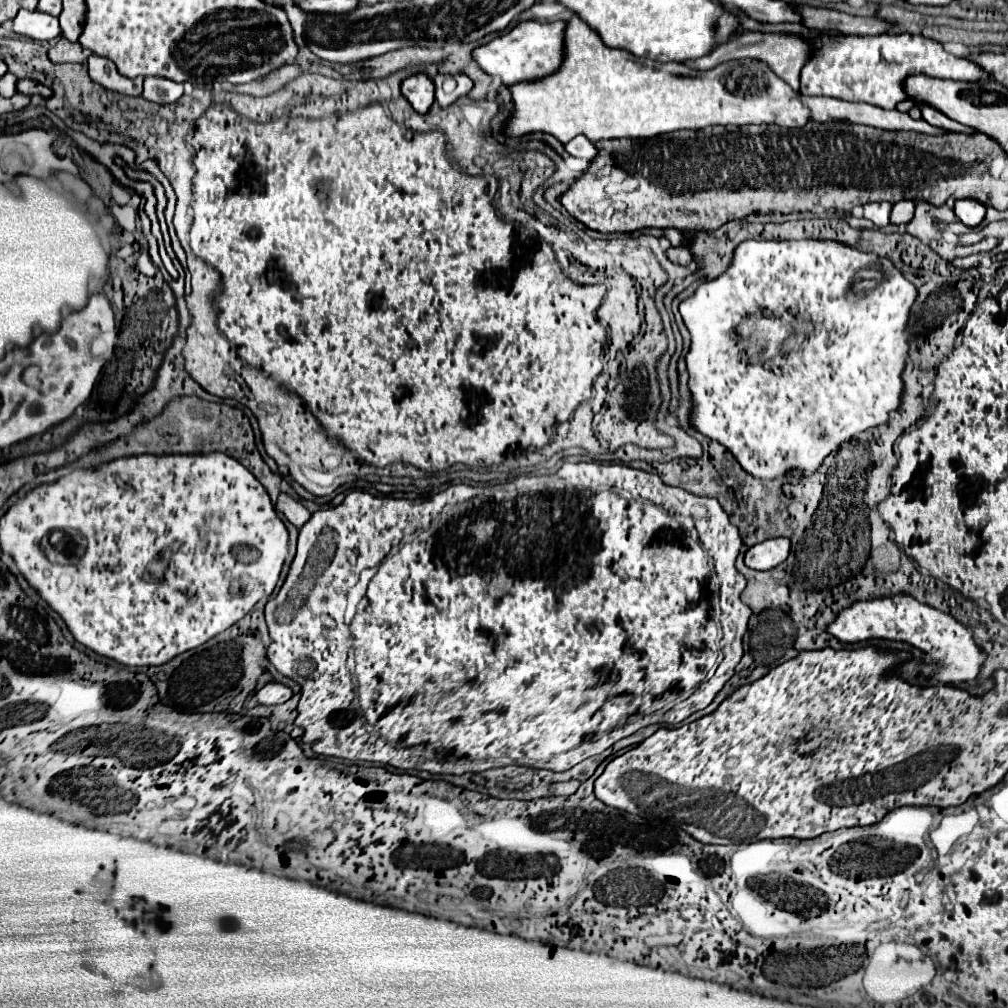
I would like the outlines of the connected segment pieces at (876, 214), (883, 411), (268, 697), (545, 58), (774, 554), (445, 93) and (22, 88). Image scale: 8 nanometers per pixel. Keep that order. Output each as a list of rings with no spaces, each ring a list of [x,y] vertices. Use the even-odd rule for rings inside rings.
[[[874,202],[874,204],[866,204],[864,206],[864,218],[874,222],[878,228],[886,226],[890,222],[890,202]]]
[[[746,240],[746,242],[742,242],[734,252],[734,262],[730,264],[730,268],[720,278],[700,284],[696,294],[680,304],[680,314],[684,318],[684,324],[688,326],[688,330],[692,334],[692,348],[690,348],[690,354],[686,358],[688,358],[688,362],[690,360],[694,362],[692,368],[696,370],[696,376],[692,372],[690,386],[700,386],[702,388],[702,392],[700,392],[700,412],[698,412],[698,418],[694,420],[694,426],[702,434],[706,434],[708,438],[718,440],[720,444],[724,444],[734,454],[734,458],[740,462],[740,466],[756,478],[762,478],[762,480],[782,478],[792,468],[798,468],[806,474],[814,472],[820,466],[820,462],[828,456],[828,452],[838,450],[842,442],[848,442],[850,438],[854,438],[862,430],[868,430],[872,426],[880,426],[880,424],[888,422],[888,414],[900,406],[900,396],[902,396],[902,390],[904,390],[904,384],[902,384],[900,376],[902,376],[902,370],[904,370],[904,356],[908,352],[908,344],[906,344],[906,338],[904,338],[904,328],[906,328],[910,306],[914,304],[914,300],[916,300],[916,288],[894,268],[894,264],[888,258],[858,252],[850,246],[844,246],[842,242],[834,242],[834,240],[798,240],[798,242],[796,240],[790,240],[790,242]],[[756,312],[762,312],[764,316],[774,314],[776,318],[788,316],[790,326],[792,326],[786,340],[782,342],[782,356],[776,356],[774,360],[770,360],[766,364],[760,362],[758,364],[746,364],[748,357],[756,356],[761,350],[759,348],[748,349],[743,344],[738,343],[739,336],[736,334],[736,331],[742,331],[744,337],[746,337],[746,332],[749,332],[748,325],[745,321],[739,324],[738,322],[746,320],[748,316],[752,316]],[[794,318],[798,318],[798,320],[802,318],[806,322],[812,320],[814,326],[810,330],[798,330],[796,328],[798,322],[794,322]]]
[[[270,682],[266,684],[262,690],[256,692],[256,698],[260,704],[266,704],[266,706],[274,706],[274,704],[284,704],[286,700],[292,698],[292,690],[284,684],[278,684],[278,682]]]
[[[524,20],[516,24],[510,32],[496,36],[488,44],[472,50],[472,58],[488,76],[498,76],[504,84],[516,84],[522,80],[536,80],[552,74],[562,62],[564,48],[564,22],[536,22]]]
[[[770,538],[750,548],[744,556],[744,564],[752,570],[770,570],[782,564],[788,558],[788,552],[790,552],[788,538]]]
[[[436,74],[434,76],[434,84],[436,84],[436,102],[446,108],[452,102],[456,102],[460,96],[468,94],[472,88],[472,80],[464,74],[456,74],[456,76],[448,76],[448,74]]]
[[[20,80],[18,82],[18,92],[20,94],[26,94],[26,96],[34,96],[34,94],[40,94],[44,98],[50,98],[52,96],[52,90],[40,82],[34,82],[34,80]]]

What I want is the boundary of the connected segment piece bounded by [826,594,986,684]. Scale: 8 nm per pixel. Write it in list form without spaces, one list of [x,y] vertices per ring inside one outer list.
[[[894,594],[852,604],[826,626],[826,632],[844,644],[858,644],[868,640],[906,642],[928,656],[924,668],[920,670],[920,678],[942,684],[970,682],[978,676],[982,664],[986,662],[986,652],[976,646],[968,626],[930,604],[918,602],[908,594]]]

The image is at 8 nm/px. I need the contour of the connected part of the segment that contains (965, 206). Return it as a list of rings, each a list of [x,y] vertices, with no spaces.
[[[956,200],[954,202],[954,214],[956,214],[958,222],[962,222],[970,228],[976,228],[984,220],[986,206],[982,206],[980,202],[974,202],[974,200]]]

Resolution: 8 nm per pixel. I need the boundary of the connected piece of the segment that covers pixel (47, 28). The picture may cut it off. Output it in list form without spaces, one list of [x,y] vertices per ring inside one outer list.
[[[20,10],[18,16],[14,18],[12,30],[34,40],[50,40],[62,34],[62,30],[58,28],[58,18],[38,10],[36,12]]]

